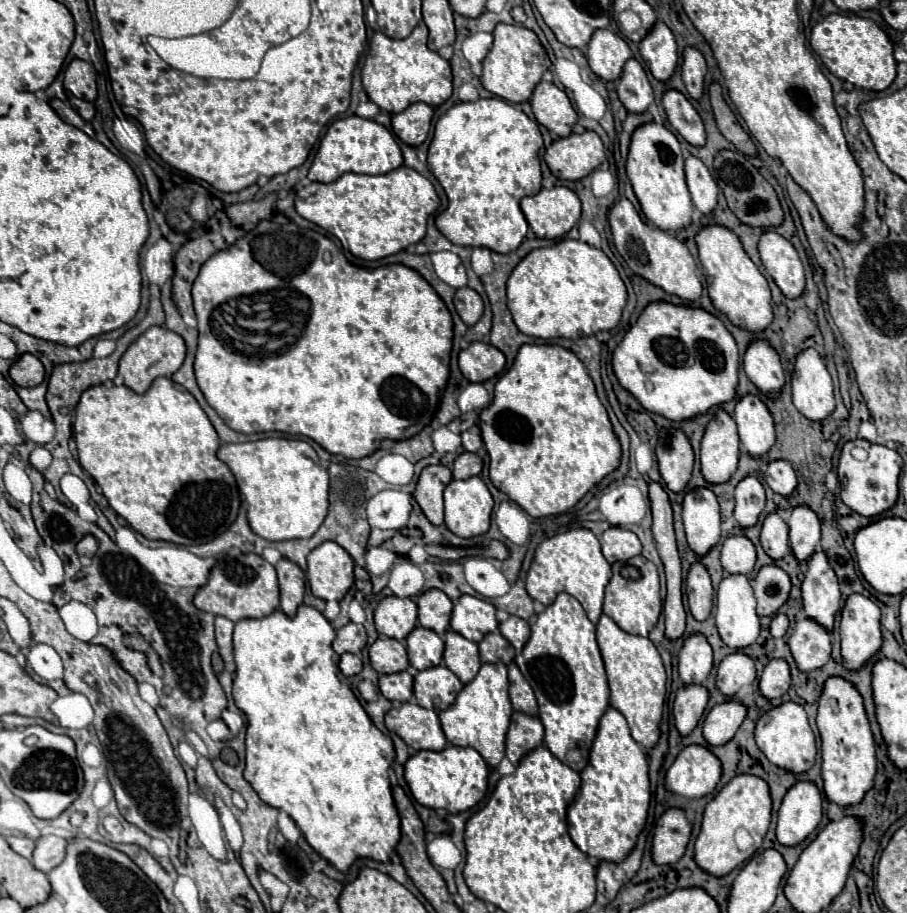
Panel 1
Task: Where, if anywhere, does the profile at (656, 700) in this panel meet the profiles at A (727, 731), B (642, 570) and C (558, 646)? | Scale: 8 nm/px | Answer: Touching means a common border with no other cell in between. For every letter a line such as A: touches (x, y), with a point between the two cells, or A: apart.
A: apart
B: touches (622, 628)
C: touches (603, 664)

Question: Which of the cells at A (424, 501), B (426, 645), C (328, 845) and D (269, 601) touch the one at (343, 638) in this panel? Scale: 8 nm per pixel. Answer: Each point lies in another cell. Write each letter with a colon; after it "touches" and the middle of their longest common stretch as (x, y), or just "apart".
A: apart
B: apart
C: touches (332, 645)
D: apart

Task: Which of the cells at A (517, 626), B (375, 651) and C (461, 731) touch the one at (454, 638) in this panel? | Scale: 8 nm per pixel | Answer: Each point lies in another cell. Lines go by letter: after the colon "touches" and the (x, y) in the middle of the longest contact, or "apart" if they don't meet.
A: apart
B: apart
C: touches (474, 675)

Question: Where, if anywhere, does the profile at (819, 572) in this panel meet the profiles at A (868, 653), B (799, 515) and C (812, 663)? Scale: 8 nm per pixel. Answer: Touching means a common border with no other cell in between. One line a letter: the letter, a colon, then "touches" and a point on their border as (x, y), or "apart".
A: touches (838, 613)
B: touches (813, 554)
C: touches (818, 624)

